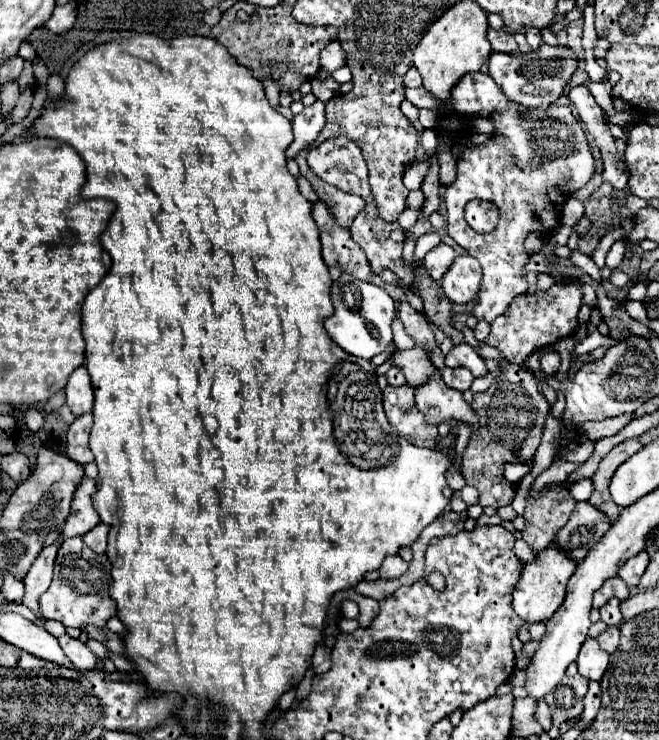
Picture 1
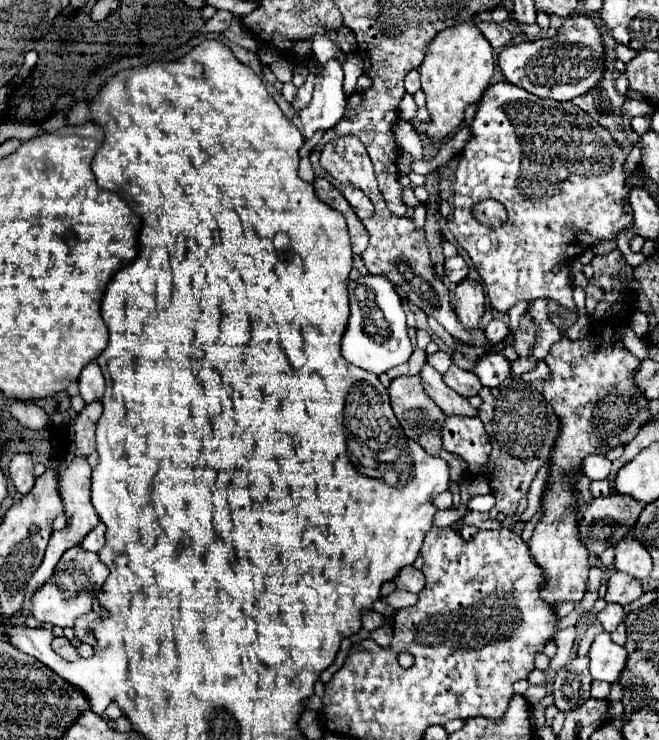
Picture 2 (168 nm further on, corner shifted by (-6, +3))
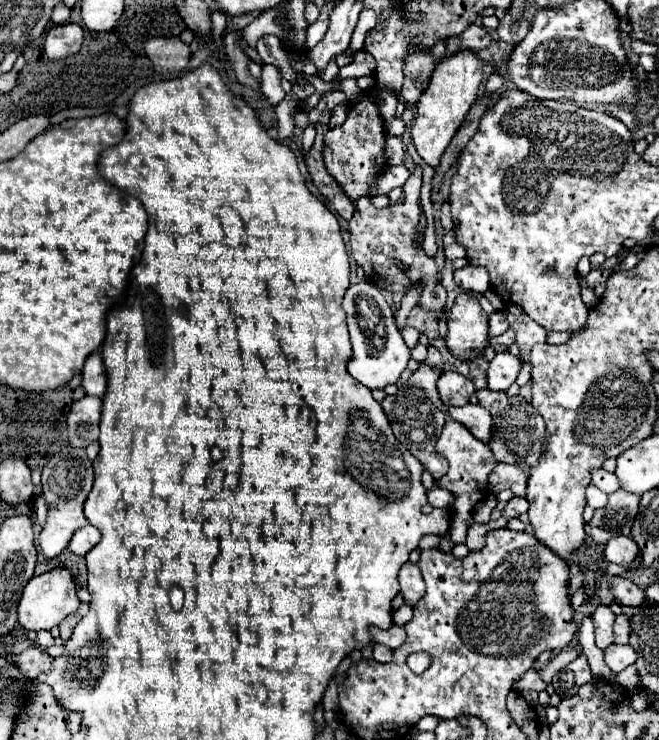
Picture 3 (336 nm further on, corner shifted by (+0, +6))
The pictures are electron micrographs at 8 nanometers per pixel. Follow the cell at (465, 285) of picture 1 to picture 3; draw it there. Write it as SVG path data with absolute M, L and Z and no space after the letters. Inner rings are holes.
M463 292L457 296L453 308L447 312L447 350L461 362L471 362L483 356L489 346L487 314L481 310L477 296Z

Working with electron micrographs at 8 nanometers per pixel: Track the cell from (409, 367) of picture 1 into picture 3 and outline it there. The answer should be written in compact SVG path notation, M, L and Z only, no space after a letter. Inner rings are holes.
M465 404L459 408L449 408L449 416L461 424L465 424L481 442L489 444L493 438L493 416L479 404Z

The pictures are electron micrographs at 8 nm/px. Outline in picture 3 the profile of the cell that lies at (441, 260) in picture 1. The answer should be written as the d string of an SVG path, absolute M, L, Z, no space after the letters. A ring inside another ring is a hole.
M465 266L461 270L455 270L455 284L461 288L461 290L473 290L473 292L479 292L483 294L483 290L489 290L491 286L487 284L489 276L487 276L487 270L481 268L481 266Z

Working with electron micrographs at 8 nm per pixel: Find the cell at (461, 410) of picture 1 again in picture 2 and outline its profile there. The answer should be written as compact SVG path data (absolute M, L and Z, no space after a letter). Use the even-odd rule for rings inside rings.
M447 415L441 427L441 437L447 451L461 455L469 463L471 473L483 471L491 453L491 443L479 417Z

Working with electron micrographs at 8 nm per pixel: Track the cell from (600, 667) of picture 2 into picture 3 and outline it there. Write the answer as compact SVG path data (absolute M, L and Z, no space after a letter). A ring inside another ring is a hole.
M613 644L613 646L609 646L609 650L605 650L605 662L613 674L619 674L621 670L625 670L627 666L637 662L637 652L631 646Z

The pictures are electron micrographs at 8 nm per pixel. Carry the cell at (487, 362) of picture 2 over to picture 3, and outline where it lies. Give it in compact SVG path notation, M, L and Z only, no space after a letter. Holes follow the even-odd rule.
M507 350L499 352L489 364L489 372L487 372L489 388L505 392L515 382L519 370L521 370L521 360L517 356L509 354Z

